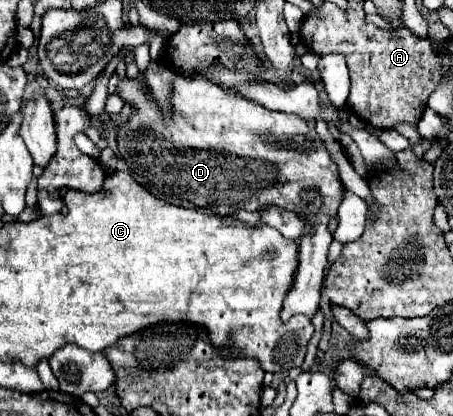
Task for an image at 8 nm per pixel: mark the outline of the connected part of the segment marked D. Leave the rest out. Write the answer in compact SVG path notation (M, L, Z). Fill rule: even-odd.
M176 75L172 79L170 83L172 111L162 111L152 91L144 85L144 81L138 79L122 79L118 83L116 93L132 109L128 121L114 127L118 151L126 161L130 173L142 177L148 187L152 187L158 195L162 195L162 199L178 203L188 201L202 209L208 207L212 209L214 215L220 217L228 217L238 209L256 211L274 205L288 211L298 211L302 219L310 219L310 223L314 223L316 233L306 235L306 239L300 239L298 267L294 273L292 287L280 311L282 321L288 321L292 315L298 313L312 319L320 309L320 289L324 279L324 267L328 263L328 245L332 243L328 221L338 213L344 195L338 169L332 163L324 143L318 139L316 131L296 115L268 111L258 103L250 103L248 99L222 91L218 85L210 83L200 75L194 77Z

